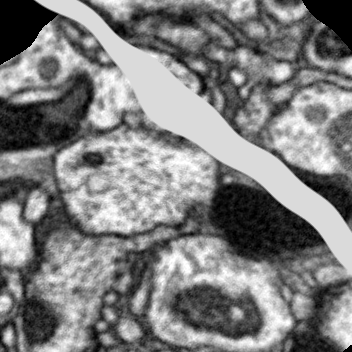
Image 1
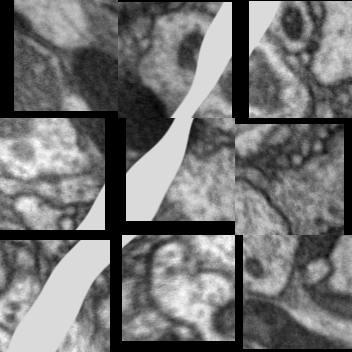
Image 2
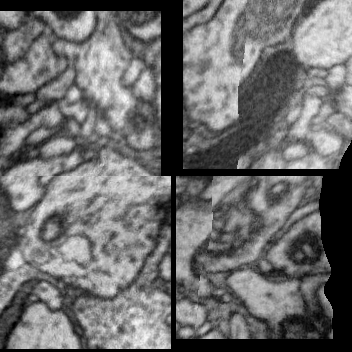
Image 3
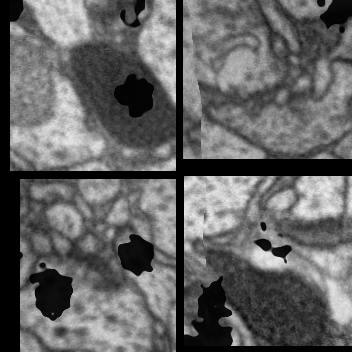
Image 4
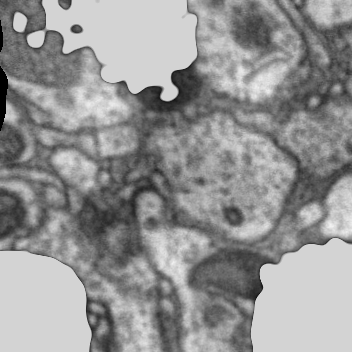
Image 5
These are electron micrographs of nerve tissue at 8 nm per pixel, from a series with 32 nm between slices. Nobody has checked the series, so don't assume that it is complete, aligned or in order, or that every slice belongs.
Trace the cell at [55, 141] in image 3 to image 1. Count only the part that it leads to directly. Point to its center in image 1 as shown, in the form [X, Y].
[198, 66]

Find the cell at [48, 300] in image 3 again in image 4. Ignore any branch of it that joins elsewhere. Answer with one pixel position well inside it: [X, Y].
[284, 199]

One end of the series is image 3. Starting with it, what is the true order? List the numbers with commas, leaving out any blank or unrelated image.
3, 1, 2, 5, 4

